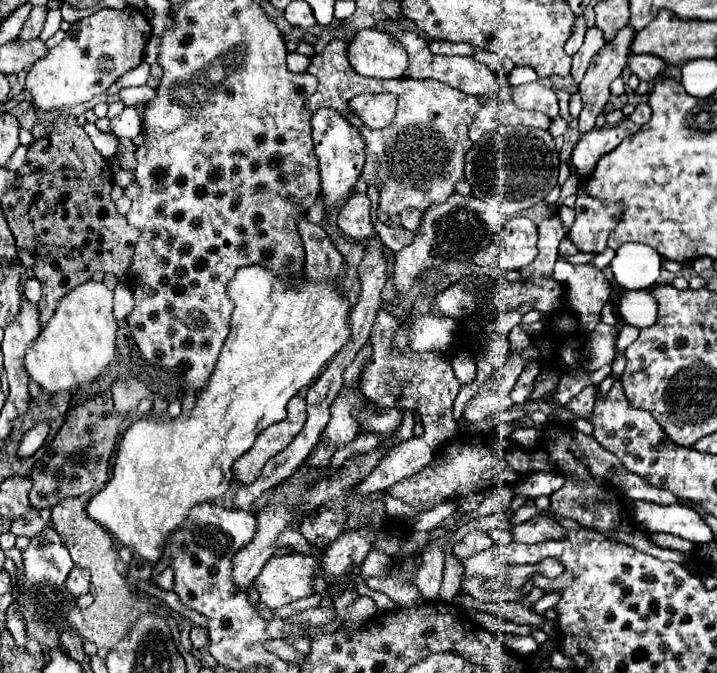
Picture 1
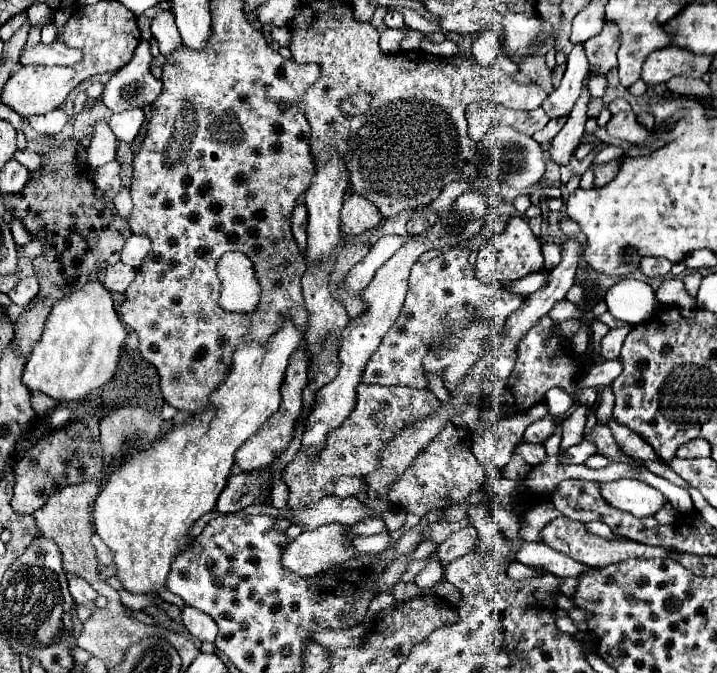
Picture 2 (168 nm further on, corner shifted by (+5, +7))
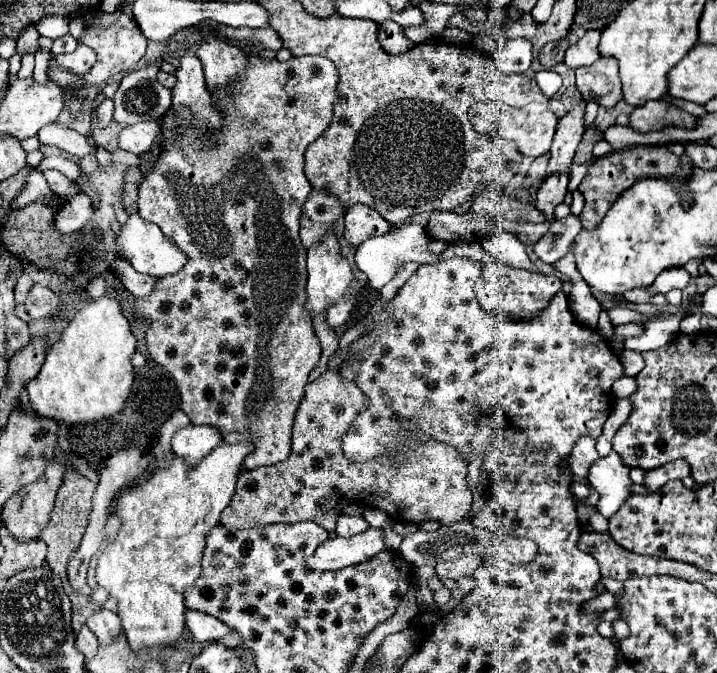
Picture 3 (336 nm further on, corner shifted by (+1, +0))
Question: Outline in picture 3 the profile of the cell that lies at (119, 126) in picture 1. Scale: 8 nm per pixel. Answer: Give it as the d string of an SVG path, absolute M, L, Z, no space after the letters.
M156 120L138 122L120 132L118 146L136 156L144 156L158 142L158 136L160 136L160 124Z

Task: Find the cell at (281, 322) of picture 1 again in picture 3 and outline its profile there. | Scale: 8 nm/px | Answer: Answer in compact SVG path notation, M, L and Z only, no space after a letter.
M248 442L220 444L196 468L184 468L184 462L180 458L174 458L170 468L154 472L144 484L134 486L118 496L114 512L120 516L122 528L118 532L118 538L110 542L100 554L96 582L112 598L118 600L118 616L122 618L124 634L134 652L152 646L176 646L182 638L182 632L186 628L184 592L198 580L202 572L200 560L206 546L206 536L220 522L220 512L230 504L242 460L250 452L252 444Z

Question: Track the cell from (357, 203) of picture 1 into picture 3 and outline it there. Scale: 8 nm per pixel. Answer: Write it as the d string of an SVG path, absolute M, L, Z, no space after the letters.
M366 204L350 206L346 210L344 224L346 224L344 238L354 246L360 246L364 240L386 234L390 230L390 224L376 210L368 208Z

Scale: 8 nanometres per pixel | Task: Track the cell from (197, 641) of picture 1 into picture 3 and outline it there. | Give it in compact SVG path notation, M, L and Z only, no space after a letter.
M186 610L186 626L198 642L216 642L232 632L224 622L196 610Z

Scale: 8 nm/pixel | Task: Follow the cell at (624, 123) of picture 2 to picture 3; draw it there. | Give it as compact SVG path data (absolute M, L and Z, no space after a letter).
M650 100L644 108L634 108L630 114L630 126L638 132L662 130L668 126L692 130L698 126L696 116L684 112L680 106L664 100Z

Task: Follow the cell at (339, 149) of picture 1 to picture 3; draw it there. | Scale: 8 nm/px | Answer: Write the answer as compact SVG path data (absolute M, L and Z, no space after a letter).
M334 234L326 236L322 240L322 244L318 246L312 246L308 250L308 282L306 282L306 294L308 294L308 300L304 304L306 312L310 316L316 316L316 314L322 314L326 312L332 304L336 304L344 292L348 290L352 282L352 270L350 270L350 264L348 260L340 254L340 244L338 244L338 238Z

